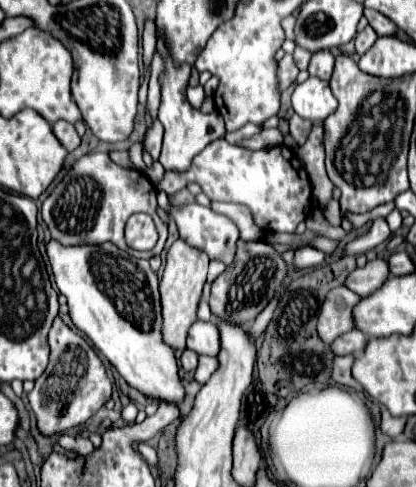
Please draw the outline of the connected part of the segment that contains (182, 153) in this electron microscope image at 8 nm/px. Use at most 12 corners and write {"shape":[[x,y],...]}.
{"shape":[[167,62],[159,120],[159,162],[185,172],[195,154],[225,134],[217,112],[195,110],[185,88],[189,66]]}

